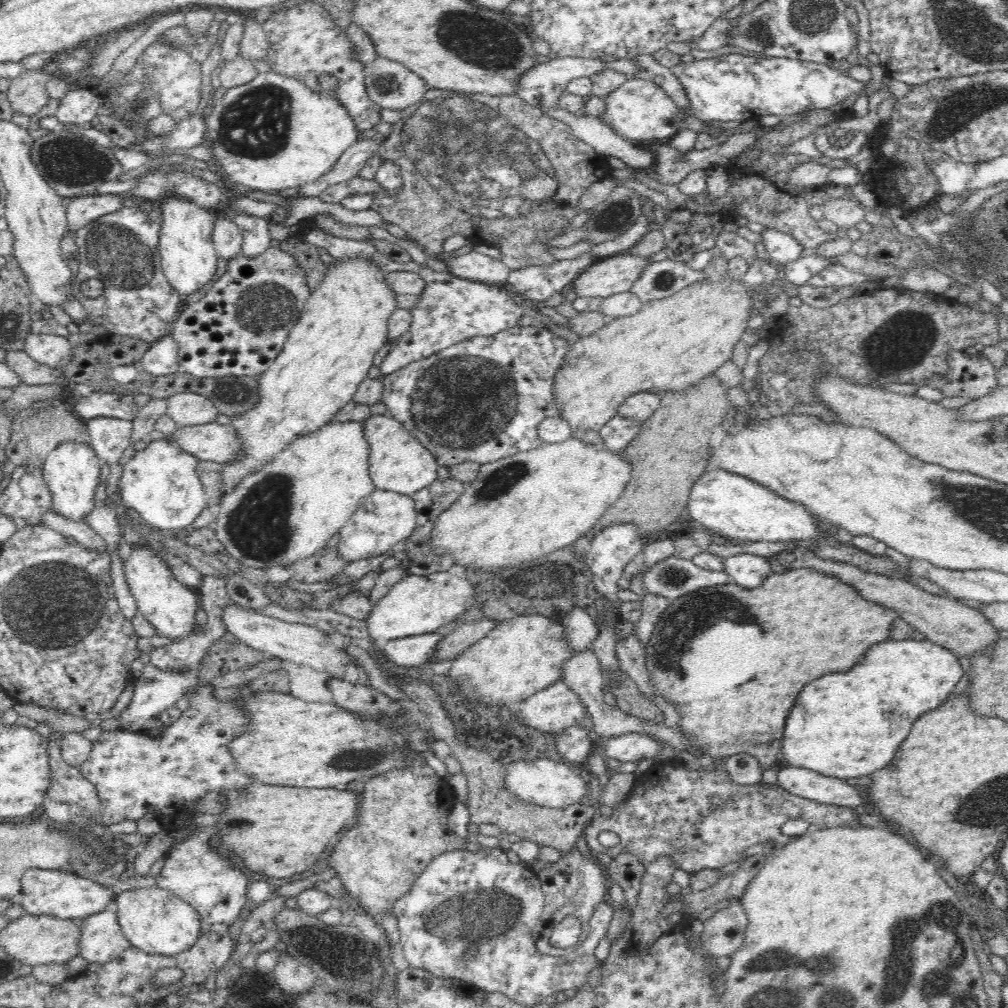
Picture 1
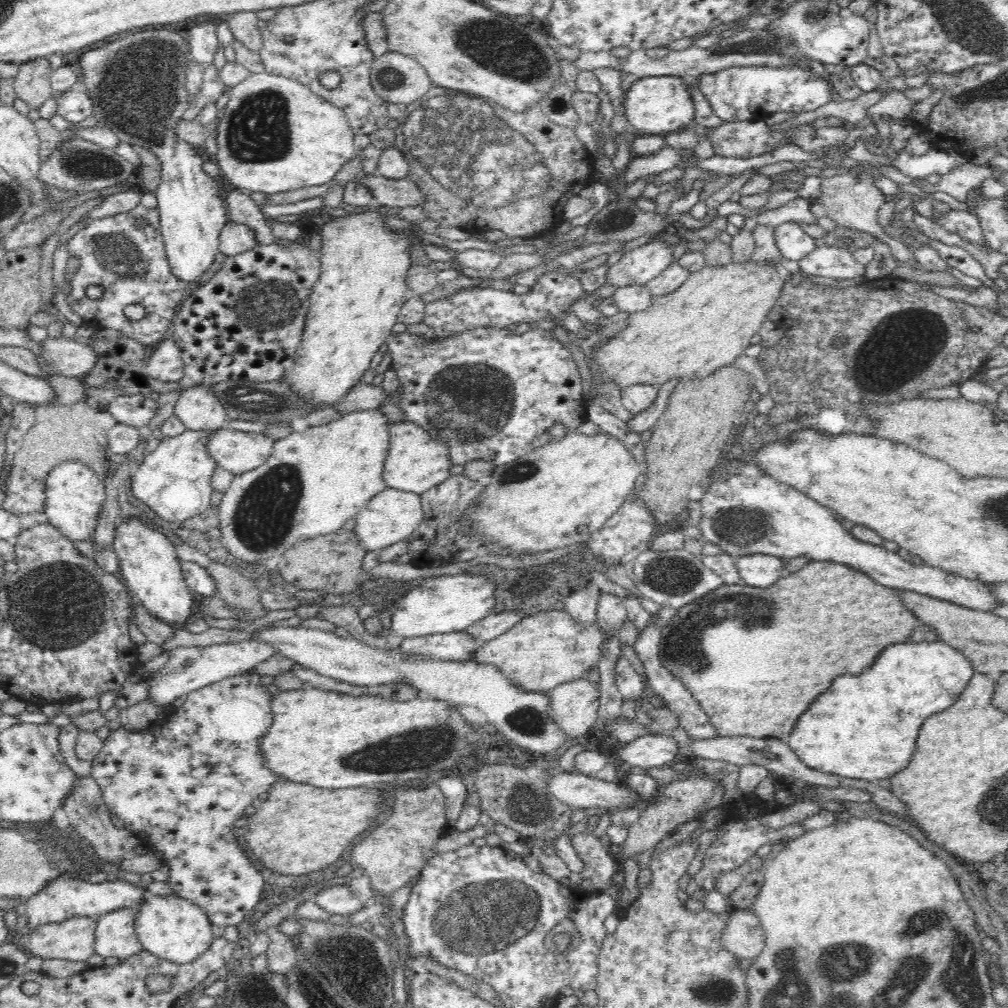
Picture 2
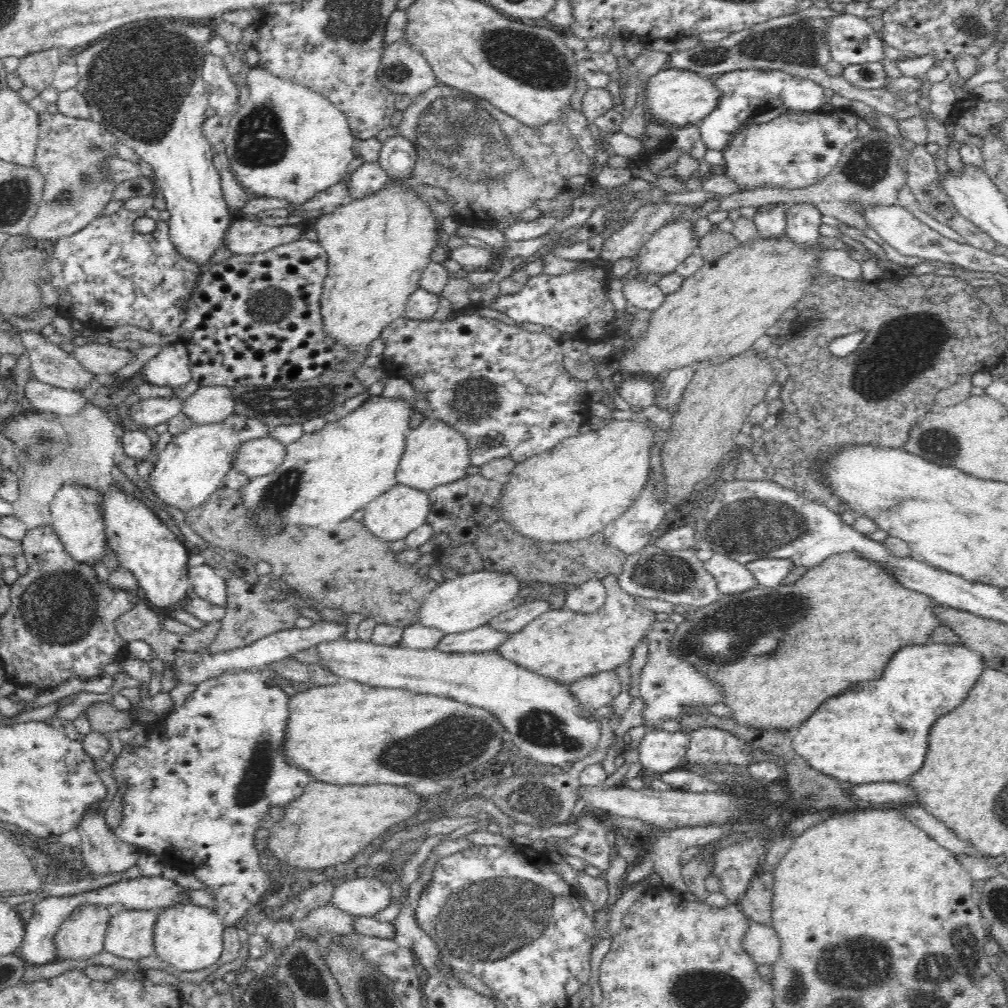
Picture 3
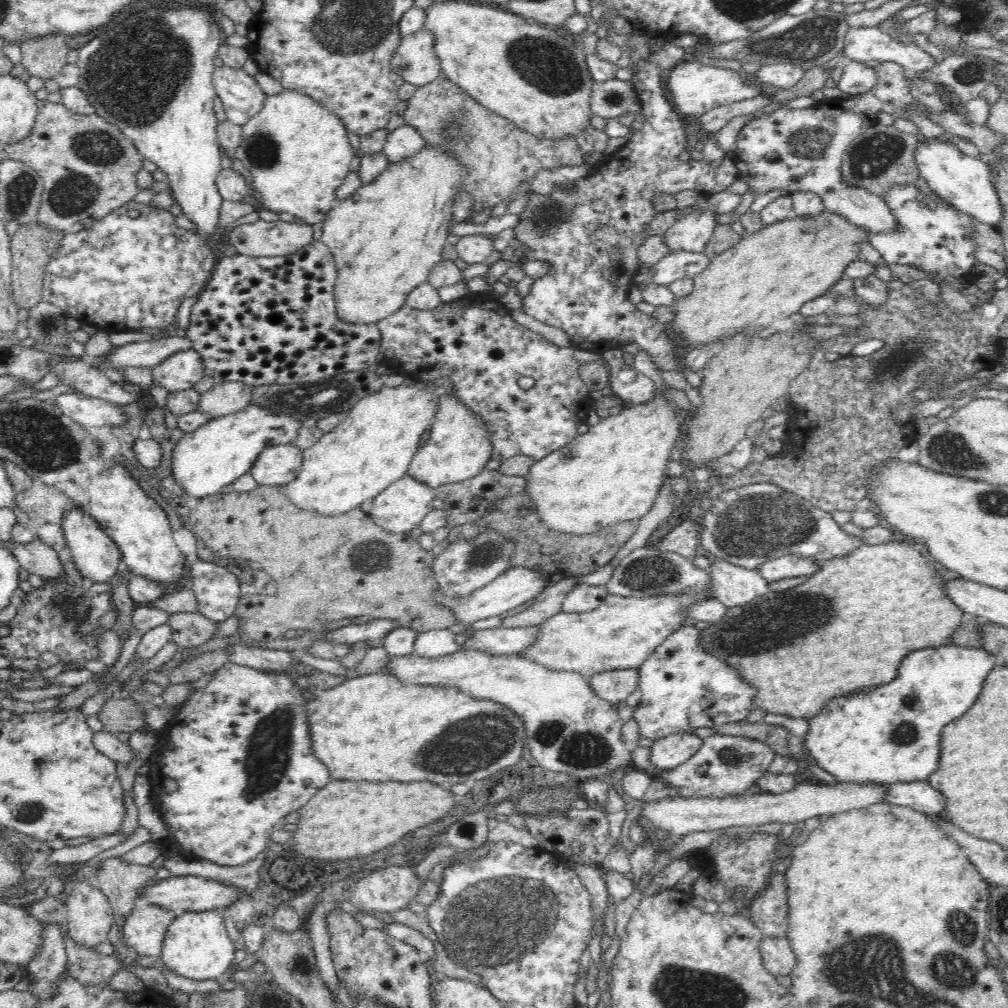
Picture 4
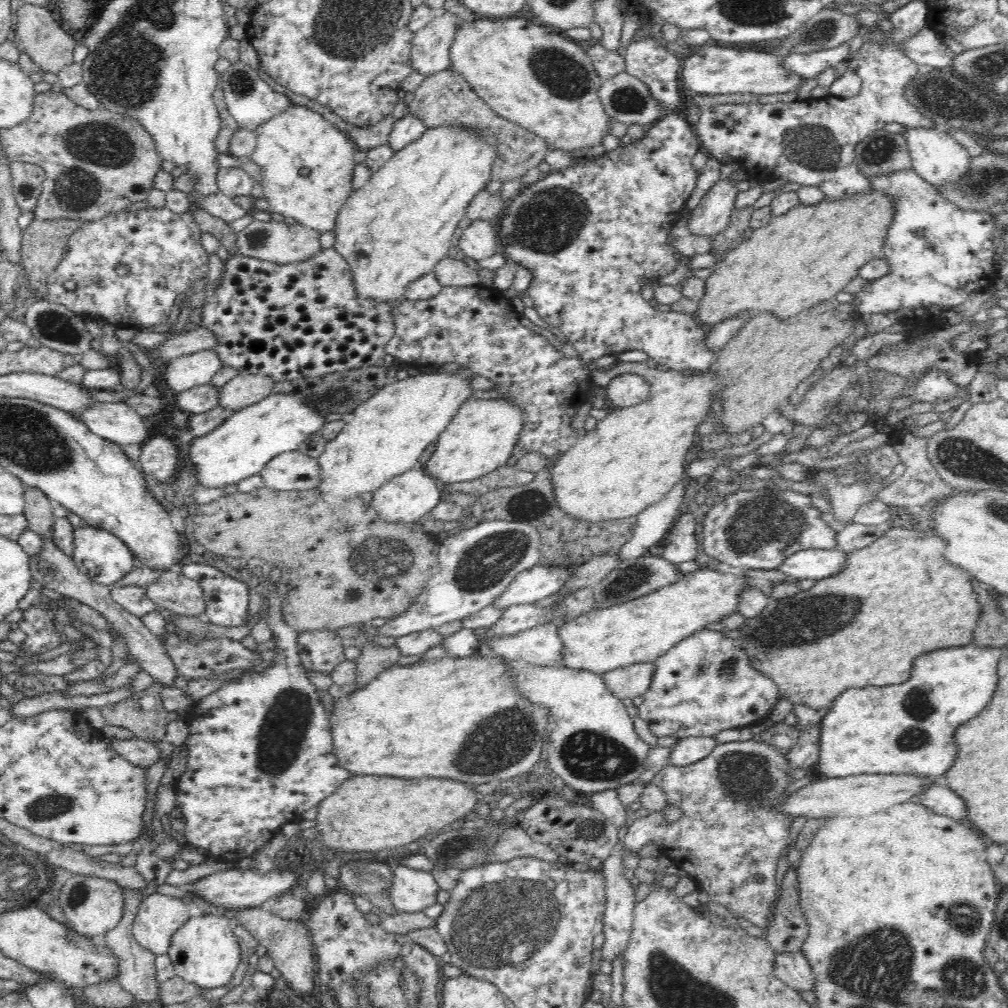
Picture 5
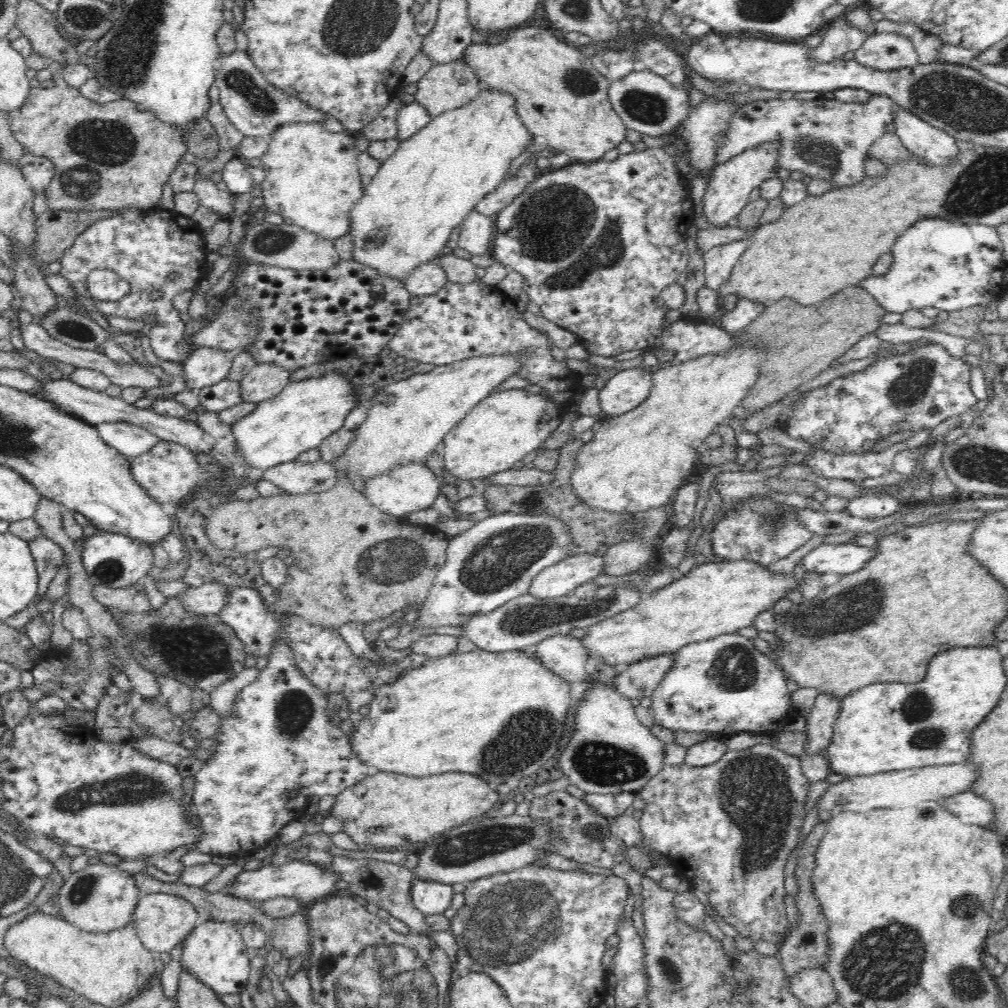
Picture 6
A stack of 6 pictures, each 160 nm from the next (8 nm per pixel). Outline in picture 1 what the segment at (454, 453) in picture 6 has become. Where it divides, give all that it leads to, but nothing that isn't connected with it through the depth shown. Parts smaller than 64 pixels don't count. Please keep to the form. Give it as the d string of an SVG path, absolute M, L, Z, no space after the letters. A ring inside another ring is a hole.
M386 414L373 415L362 421L370 447L370 478L377 489L411 496L437 479L436 469L439 464L436 457L417 438L414 438L401 422Z

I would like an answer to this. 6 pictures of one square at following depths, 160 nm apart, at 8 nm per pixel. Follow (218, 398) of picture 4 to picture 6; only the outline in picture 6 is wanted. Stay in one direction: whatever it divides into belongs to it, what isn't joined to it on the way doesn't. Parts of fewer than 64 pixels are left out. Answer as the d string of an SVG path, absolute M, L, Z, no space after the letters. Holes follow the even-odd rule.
M255 364L254 368L239 381L241 402L259 403L282 392L289 383L290 372L277 364Z

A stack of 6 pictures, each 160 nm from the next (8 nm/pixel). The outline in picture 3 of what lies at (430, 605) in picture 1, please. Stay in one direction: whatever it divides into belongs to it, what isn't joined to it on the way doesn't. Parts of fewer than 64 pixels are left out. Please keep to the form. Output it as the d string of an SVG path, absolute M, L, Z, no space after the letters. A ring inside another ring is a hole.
M486 570L446 580L423 599L421 607L417 610L417 624L437 628L446 634L467 632L484 626L489 620L508 609L507 604L517 597L521 586L522 581L510 573Z

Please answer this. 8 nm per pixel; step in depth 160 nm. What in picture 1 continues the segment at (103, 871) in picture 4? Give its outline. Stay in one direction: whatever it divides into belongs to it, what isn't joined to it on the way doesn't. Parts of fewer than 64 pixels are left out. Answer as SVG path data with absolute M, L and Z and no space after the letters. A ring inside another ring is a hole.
M48 740L50 790L52 800L78 804L90 812L100 810L101 798L96 788L82 776L78 767L68 764L61 755L60 741Z

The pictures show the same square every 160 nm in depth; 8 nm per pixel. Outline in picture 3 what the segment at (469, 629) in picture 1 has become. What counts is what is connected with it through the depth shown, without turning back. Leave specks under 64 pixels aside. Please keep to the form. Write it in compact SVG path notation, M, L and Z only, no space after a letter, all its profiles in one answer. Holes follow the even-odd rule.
M532 600L524 602L519 606L507 609L498 616L487 622L487 625L498 632L514 633L519 632L529 622L532 622L538 616L548 612L551 608L546 600Z

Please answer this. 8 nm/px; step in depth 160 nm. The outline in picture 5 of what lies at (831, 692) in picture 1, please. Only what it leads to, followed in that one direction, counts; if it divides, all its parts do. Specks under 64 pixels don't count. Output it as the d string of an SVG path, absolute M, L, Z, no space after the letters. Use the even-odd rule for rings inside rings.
M973 644L940 648L918 655L906 682L885 687L868 685L842 692L821 718L818 768L828 778L852 775L917 775L938 779L952 766L958 747L955 741L957 726L968 722L987 707L998 682L998 663L1003 648L989 648Z

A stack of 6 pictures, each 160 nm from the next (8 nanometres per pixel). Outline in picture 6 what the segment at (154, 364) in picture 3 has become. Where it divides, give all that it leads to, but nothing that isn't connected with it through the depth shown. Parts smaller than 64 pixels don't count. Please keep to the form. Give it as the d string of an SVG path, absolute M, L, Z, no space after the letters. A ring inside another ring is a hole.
M210 346L194 348L191 355L181 364L187 389L199 390L226 379L236 355L235 351Z

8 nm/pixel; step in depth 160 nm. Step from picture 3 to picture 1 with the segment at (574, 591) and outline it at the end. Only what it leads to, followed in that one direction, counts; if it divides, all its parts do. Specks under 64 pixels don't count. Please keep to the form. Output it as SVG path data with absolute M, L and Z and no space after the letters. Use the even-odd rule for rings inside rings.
M574 608L562 620L566 629L568 647L576 653L591 649L591 645L599 636L596 621L583 609Z

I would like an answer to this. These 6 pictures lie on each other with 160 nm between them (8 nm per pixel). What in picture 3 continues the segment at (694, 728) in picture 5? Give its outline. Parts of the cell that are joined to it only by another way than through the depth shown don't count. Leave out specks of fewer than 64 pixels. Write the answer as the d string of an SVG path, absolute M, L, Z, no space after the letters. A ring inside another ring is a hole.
M667 619L656 621L648 634L649 655L646 664L641 671L641 681L639 689L644 699L644 727L661 728L665 720L674 720L678 716L687 714L695 707L701 705L712 705L723 702L723 692L721 688L710 682L709 676L705 672L700 672L694 665L682 660L681 657L674 656L670 651L670 640L676 636L677 626L673 621Z

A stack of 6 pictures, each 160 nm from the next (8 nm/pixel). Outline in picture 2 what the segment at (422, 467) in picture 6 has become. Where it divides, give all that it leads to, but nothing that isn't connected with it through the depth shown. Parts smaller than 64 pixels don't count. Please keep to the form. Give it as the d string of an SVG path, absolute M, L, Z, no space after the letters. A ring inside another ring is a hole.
M386 488L358 512L354 532L358 535L358 541L362 542L362 547L366 549L366 553L380 552L392 544L397 544L400 540L407 540L420 526L423 518L424 511L422 511L421 497L418 494Z

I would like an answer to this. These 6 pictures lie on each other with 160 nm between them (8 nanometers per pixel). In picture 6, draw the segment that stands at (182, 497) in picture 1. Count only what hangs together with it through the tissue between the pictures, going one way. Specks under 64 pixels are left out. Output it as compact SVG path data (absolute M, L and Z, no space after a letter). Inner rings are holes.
M337 372L321 373L312 378L306 378L306 380L289 382L282 392L257 403L256 408L250 414L231 424L237 453L242 456L245 462L244 470L260 468L265 471L281 462L298 458L300 453L306 452L308 449L319 447L325 438L343 427L347 414L358 404L349 380Z

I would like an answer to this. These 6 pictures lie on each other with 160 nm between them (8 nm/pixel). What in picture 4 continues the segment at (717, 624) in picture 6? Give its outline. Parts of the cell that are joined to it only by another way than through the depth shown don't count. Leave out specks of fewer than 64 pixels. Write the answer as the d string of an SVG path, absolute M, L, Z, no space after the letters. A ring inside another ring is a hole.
M708 583L706 590L700 594L684 592L684 594L664 594L660 596L646 596L644 598L619 597L612 593L604 599L598 608L590 612L558 612L548 620L539 624L540 636L536 644L526 650L522 657L532 660L550 670L577 672L586 676L589 685L596 696L612 702L620 702L632 694L639 686L639 666L686 620L687 608L704 599L715 598L713 584Z

